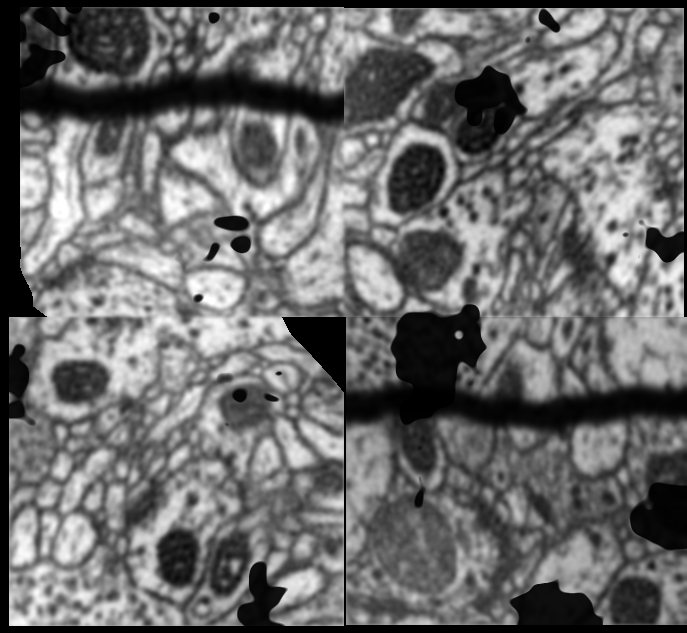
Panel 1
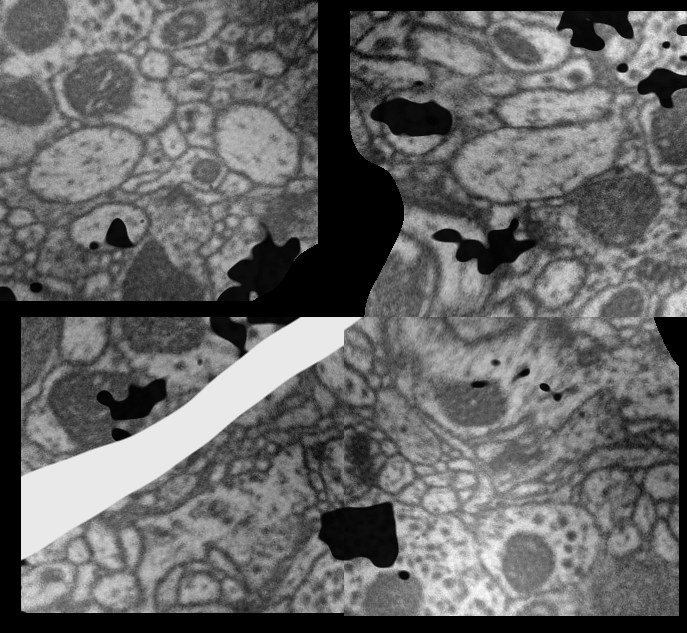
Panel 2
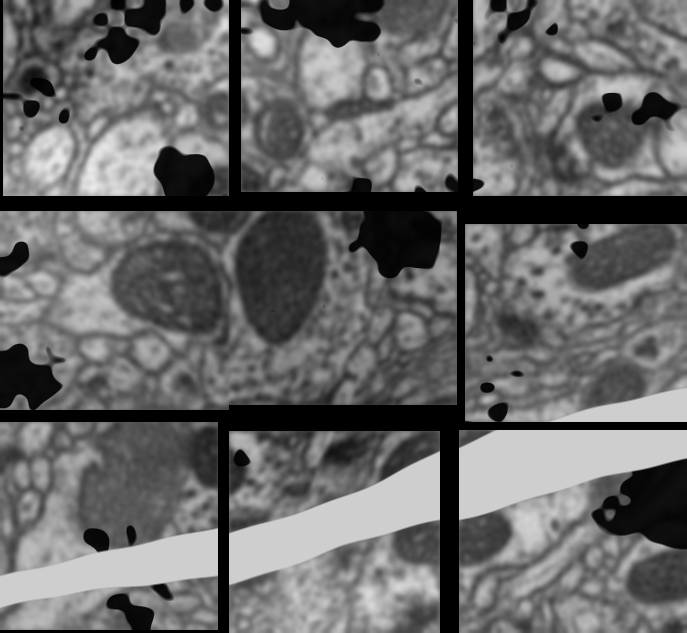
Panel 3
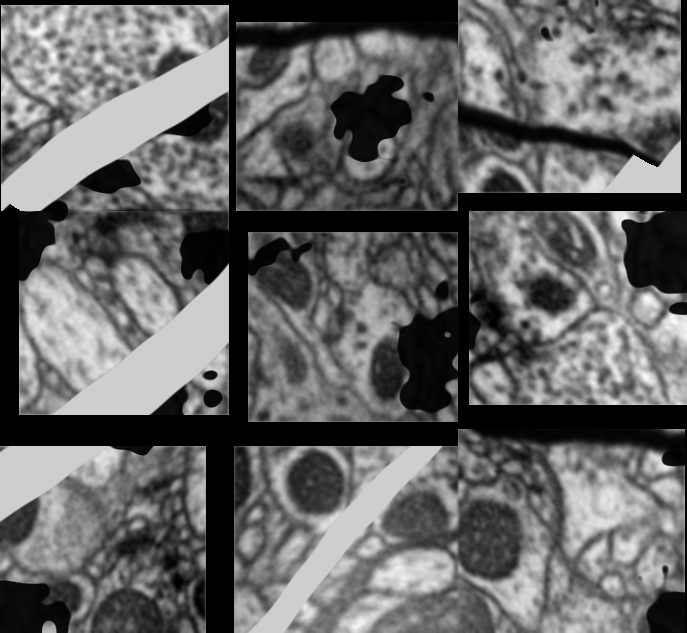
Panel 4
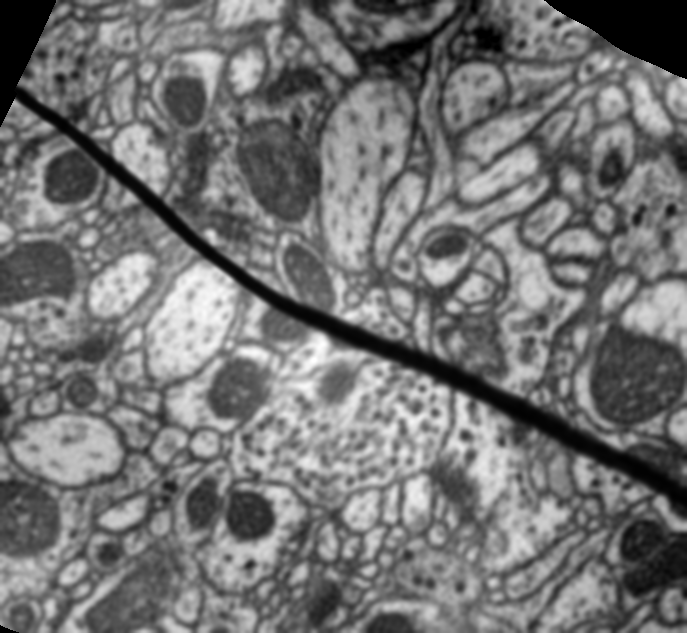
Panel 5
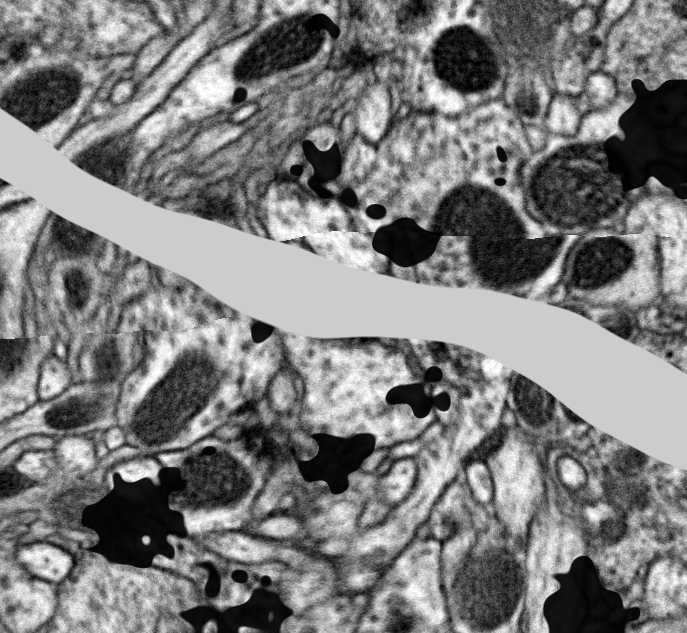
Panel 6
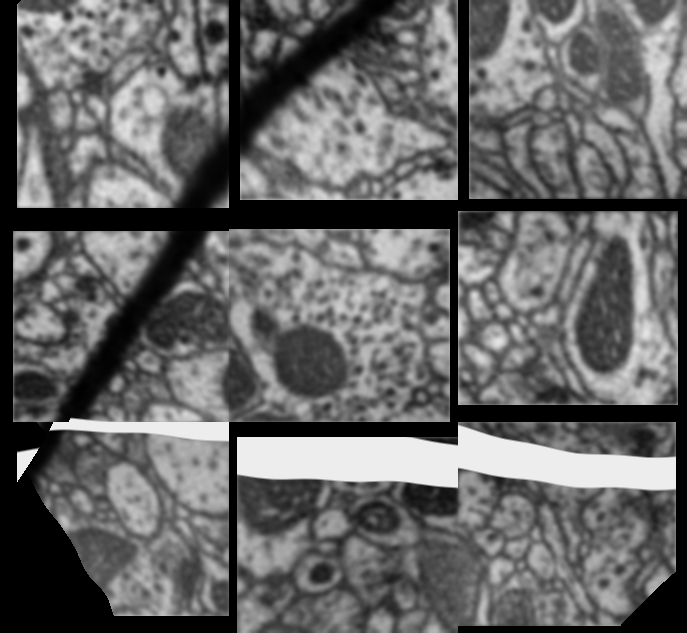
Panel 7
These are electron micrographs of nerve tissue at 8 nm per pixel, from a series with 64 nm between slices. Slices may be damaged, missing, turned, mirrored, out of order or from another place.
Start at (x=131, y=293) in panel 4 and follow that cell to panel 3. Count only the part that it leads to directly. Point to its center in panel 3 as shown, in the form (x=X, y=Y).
(x=48, y=156)

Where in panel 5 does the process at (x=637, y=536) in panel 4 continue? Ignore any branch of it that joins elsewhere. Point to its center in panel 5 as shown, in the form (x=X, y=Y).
(x=568, y=242)

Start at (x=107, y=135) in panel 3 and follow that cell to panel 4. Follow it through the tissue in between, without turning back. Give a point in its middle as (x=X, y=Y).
(x=65, y=322)

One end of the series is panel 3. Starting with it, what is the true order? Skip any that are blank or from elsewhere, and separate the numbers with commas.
3, 6, 7, 2, 5, 1, 4

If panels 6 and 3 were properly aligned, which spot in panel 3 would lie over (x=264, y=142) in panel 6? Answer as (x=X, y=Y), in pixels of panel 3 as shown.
(x=471, y=368)

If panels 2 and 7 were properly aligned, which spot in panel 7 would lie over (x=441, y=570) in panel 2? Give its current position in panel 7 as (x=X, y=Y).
(x=358, y=391)

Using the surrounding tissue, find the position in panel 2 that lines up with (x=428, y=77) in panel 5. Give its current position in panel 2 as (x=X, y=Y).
(x=438, y=165)

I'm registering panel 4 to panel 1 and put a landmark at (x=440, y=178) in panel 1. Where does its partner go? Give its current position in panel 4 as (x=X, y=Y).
(x=332, y=462)

